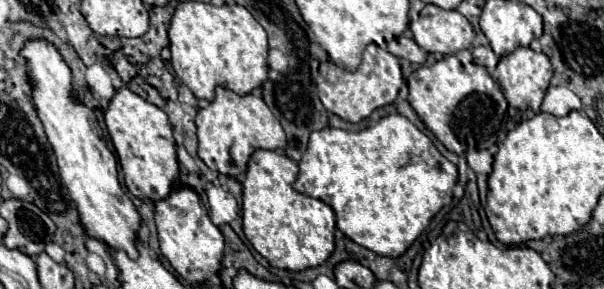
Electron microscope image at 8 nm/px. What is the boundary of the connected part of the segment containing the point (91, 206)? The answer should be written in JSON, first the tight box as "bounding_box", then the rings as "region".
{"bounding_box":[22,39,142,259],"region":[[[44,39],[28,41],[22,49],[22,57],[28,61],[28,75],[34,87],[34,105],[38,109],[40,121],[44,123],[48,141],[56,153],[60,175],[70,191],[72,201],[78,207],[86,235],[102,241],[112,253],[124,249],[128,257],[136,259],[136,241],[142,217],[118,181],[116,157],[104,143],[102,129],[94,111],[72,99],[70,95],[70,67],[64,63],[56,47]]]}

